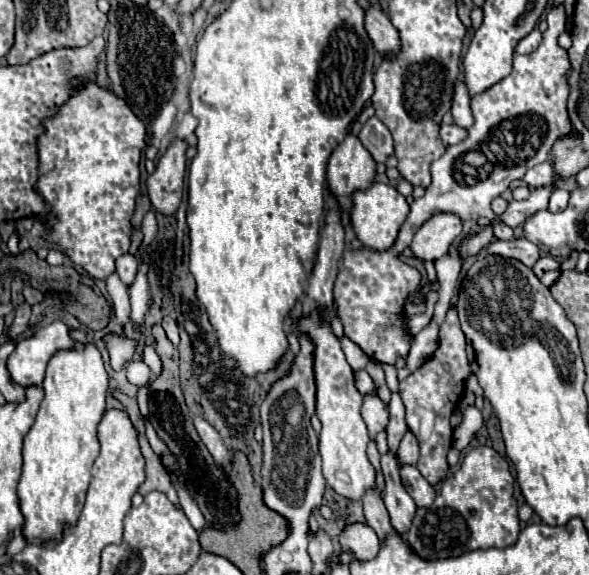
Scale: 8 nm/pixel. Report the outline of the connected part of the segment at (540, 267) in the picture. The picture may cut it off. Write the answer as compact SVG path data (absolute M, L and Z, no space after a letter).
M549 255L541 257L541 259L533 265L533 273L535 273L537 277L543 277L543 273L549 271L549 269L559 269L559 261L555 261L555 259L549 257Z

